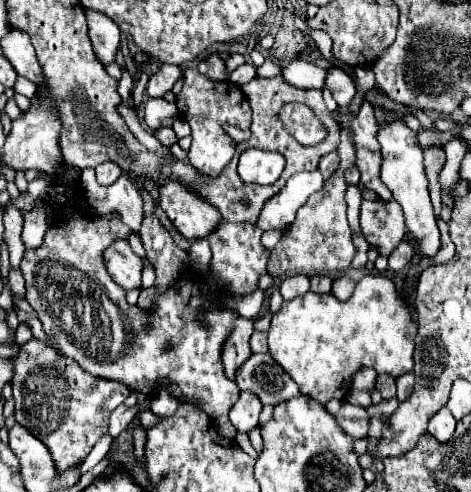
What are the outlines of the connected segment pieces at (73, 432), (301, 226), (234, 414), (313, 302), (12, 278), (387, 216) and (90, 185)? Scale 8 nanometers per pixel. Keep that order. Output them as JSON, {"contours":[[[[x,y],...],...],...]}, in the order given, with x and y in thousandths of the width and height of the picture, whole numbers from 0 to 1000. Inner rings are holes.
{"contours":[[[[79,689],[45,701],[28,766],[32,852],[62,880],[96,880],[83,884],[83,892],[104,909],[125,957],[168,945],[189,925],[197,904],[227,876],[240,831],[248,831],[278,799],[261,778],[189,762],[163,734],[125,722],[125,713]]],[[[724,266],[724,291],[715,299],[720,319],[724,319],[724,335],[720,343],[703,356],[703,364],[690,368],[686,384],[665,392],[652,413],[643,421],[635,421],[631,441],[609,465],[605,478],[597,486],[597,494],[588,494],[588,502],[575,510],[575,526],[571,526],[571,555],[580,563],[618,563],[631,559],[631,535],[639,530],[639,522],[648,522],[648,530],[656,530],[652,547],[656,551],[682,551],[682,555],[711,555],[711,551],[732,551],[745,539],[745,526],[754,518],[754,502],[745,490],[745,465],[737,453],[737,413],[732,413],[732,364],[728,352],[732,343],[749,339],[749,295],[741,291],[741,274],[732,274],[732,266]]],[[[512,795],[507,815],[486,835],[486,852],[503,876],[524,880],[529,872],[550,864],[554,831],[558,831],[558,819],[546,803],[537,803],[533,795]]],[[[783,555],[758,575],[737,612],[720,612],[703,596],[677,600],[665,591],[652,591],[622,612],[605,612],[597,632],[580,640],[580,661],[571,669],[571,717],[631,774],[648,803],[660,803],[677,819],[694,819],[703,811],[732,811],[745,791],[745,770],[762,750],[779,746],[830,766],[868,758],[877,750],[885,677],[890,657],[881,620],[860,612],[856,596],[839,587],[839,575],[826,563]]],[[[23,547],[19,555],[19,575],[23,575],[23,591],[40,604],[40,608],[53,608],[53,571],[49,571],[49,559],[40,547]]],[[[775,409],[766,413],[766,474],[796,498],[809,518],[826,518],[856,478],[860,478],[860,445],[847,413],[805,413],[805,409]]],[[[180,341],[172,352],[172,376],[180,409],[197,433],[223,437],[248,429],[278,470],[295,470],[304,449],[304,409],[270,348],[259,348],[240,376],[219,380],[206,372],[202,346]]]]}

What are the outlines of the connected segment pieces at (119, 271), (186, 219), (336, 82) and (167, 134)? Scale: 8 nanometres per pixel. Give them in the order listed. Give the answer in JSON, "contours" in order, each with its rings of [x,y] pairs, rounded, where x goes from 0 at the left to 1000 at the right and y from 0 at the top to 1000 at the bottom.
{"contours":[[[[244,486],[223,510],[219,510],[219,535],[240,563],[240,571],[261,583],[265,591],[295,587],[299,583],[299,551],[304,535],[299,522],[291,522],[270,486]]],[[[359,368],[338,384],[338,417],[397,486],[427,486],[448,474],[439,465],[439,441],[427,441],[435,417],[414,413],[414,392],[376,368]]],[[[715,136],[699,140],[699,152],[694,152],[690,169],[694,169],[699,185],[707,189],[711,205],[720,209],[720,217],[737,217],[758,189],[754,165],[745,161],[745,152],[737,152],[728,140],[715,140]]],[[[367,258],[333,262],[333,266],[329,266],[329,278],[333,278],[346,295],[355,295],[355,299],[363,299],[363,295],[372,295],[372,291],[376,291],[376,274],[372,274]]]]}

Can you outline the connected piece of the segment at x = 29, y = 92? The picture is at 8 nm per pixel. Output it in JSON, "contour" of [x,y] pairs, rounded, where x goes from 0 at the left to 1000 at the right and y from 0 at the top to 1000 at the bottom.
{"contour":[[[36,157],[36,169],[32,169],[28,181],[32,181],[32,189],[45,189],[53,197],[70,197],[74,193],[74,173],[62,169],[62,161],[53,161],[53,157]]]}

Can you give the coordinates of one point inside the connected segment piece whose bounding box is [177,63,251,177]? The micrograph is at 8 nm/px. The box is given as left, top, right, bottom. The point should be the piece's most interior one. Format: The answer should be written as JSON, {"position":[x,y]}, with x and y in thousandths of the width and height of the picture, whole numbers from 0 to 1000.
{"position":[439,215]}

